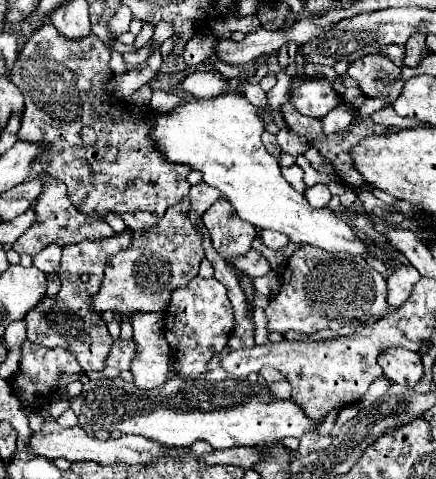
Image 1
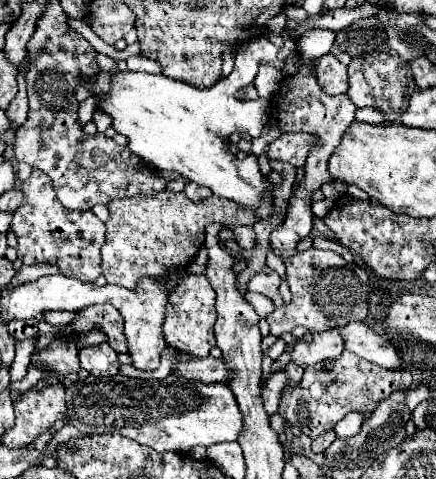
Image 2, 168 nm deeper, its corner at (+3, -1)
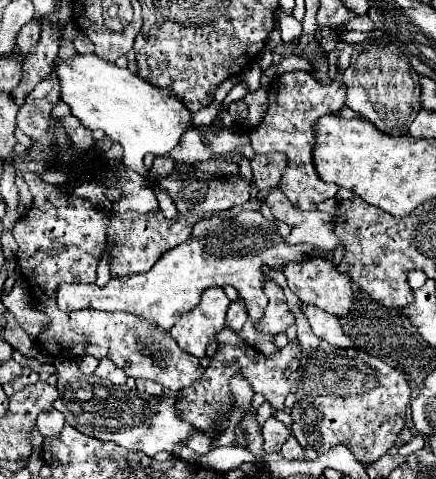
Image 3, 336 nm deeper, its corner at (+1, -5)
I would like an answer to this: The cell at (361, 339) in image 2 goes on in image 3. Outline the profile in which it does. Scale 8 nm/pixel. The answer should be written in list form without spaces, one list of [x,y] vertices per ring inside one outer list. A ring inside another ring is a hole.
[[[301,305],[301,309],[303,309],[303,313],[307,315],[313,333],[315,333],[319,339],[323,339],[323,341],[327,341],[327,343],[331,343],[331,345],[335,345],[335,347],[341,347],[341,349],[357,347],[357,345],[351,341],[351,337],[345,335],[345,331],[343,331],[343,327],[341,327],[341,321],[339,321],[337,317],[325,313],[325,311],[321,311],[321,309],[315,309],[315,307],[311,307],[311,305]]]

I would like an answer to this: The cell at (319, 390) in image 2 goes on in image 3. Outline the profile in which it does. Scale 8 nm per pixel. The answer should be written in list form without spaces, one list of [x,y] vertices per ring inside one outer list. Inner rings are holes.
[[[263,266],[262,272],[285,291],[287,305],[297,323],[297,339],[303,345],[301,365],[297,369],[297,401],[291,409],[291,431],[295,439],[303,449],[317,453],[327,451],[335,443],[349,443],[360,463],[377,461],[395,445],[397,433],[403,429],[411,399],[407,375],[361,349],[339,349],[319,341],[311,333],[309,321],[301,311],[301,301],[289,289],[285,275],[268,266]]]

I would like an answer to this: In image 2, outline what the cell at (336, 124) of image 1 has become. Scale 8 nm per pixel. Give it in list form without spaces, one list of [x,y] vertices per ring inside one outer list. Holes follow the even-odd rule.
[[[283,133],[269,145],[267,157],[269,161],[287,161],[295,167],[303,167],[311,147],[313,137],[309,133]]]

